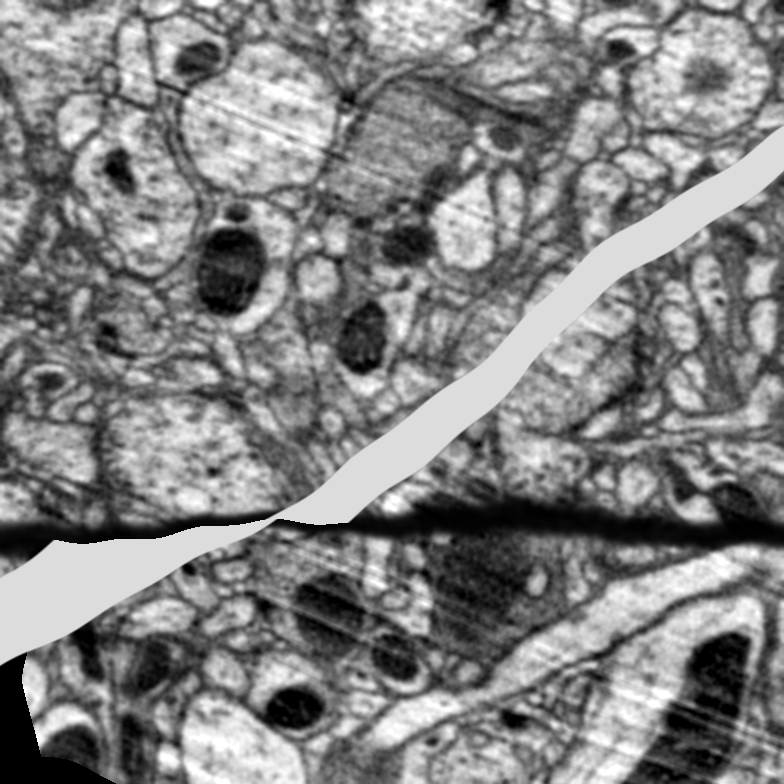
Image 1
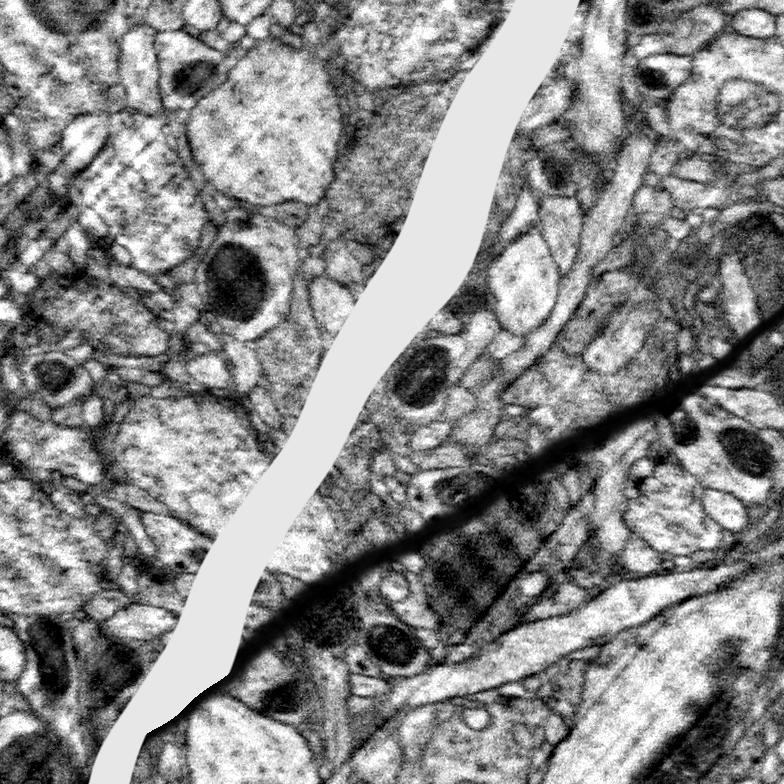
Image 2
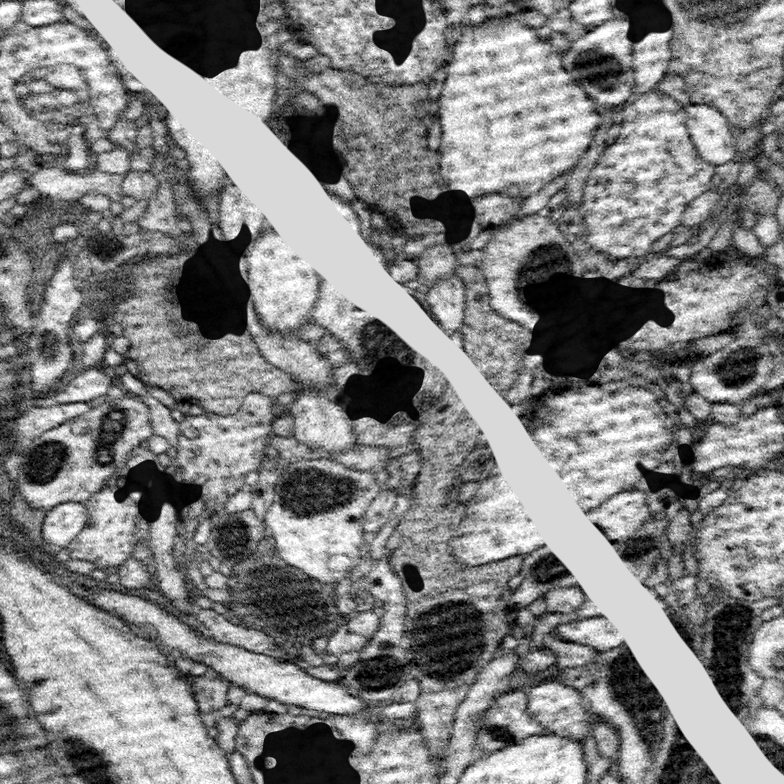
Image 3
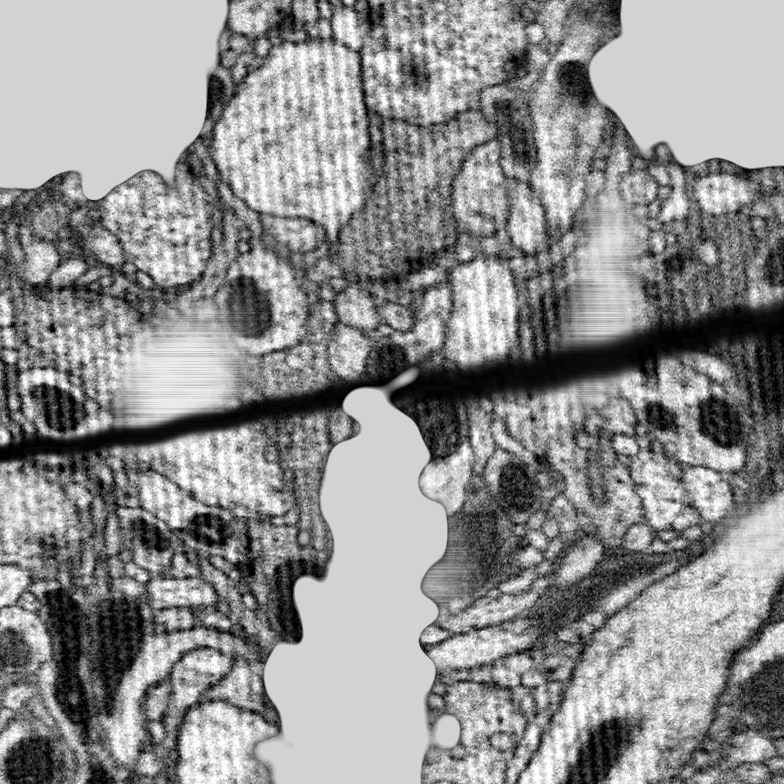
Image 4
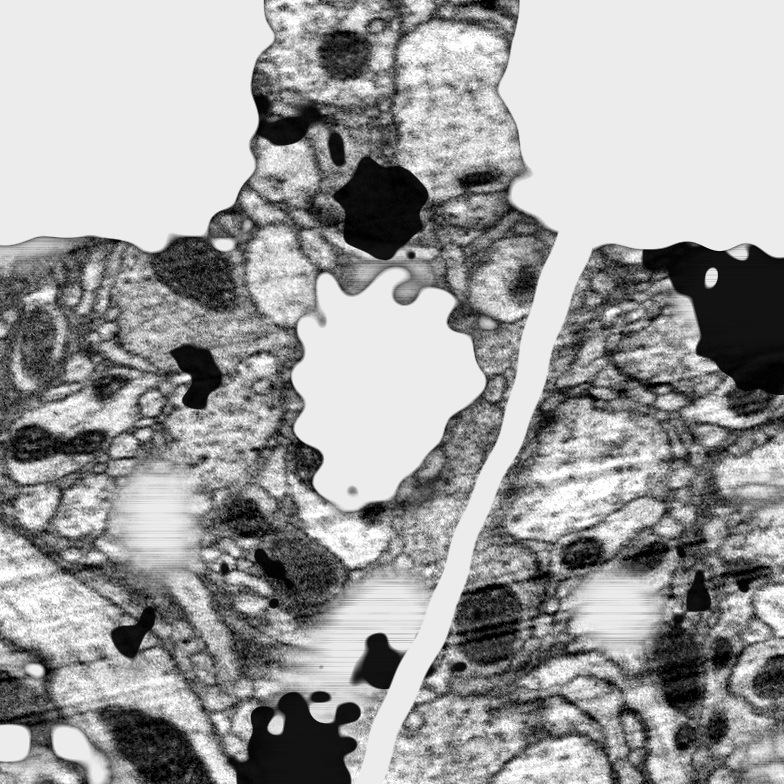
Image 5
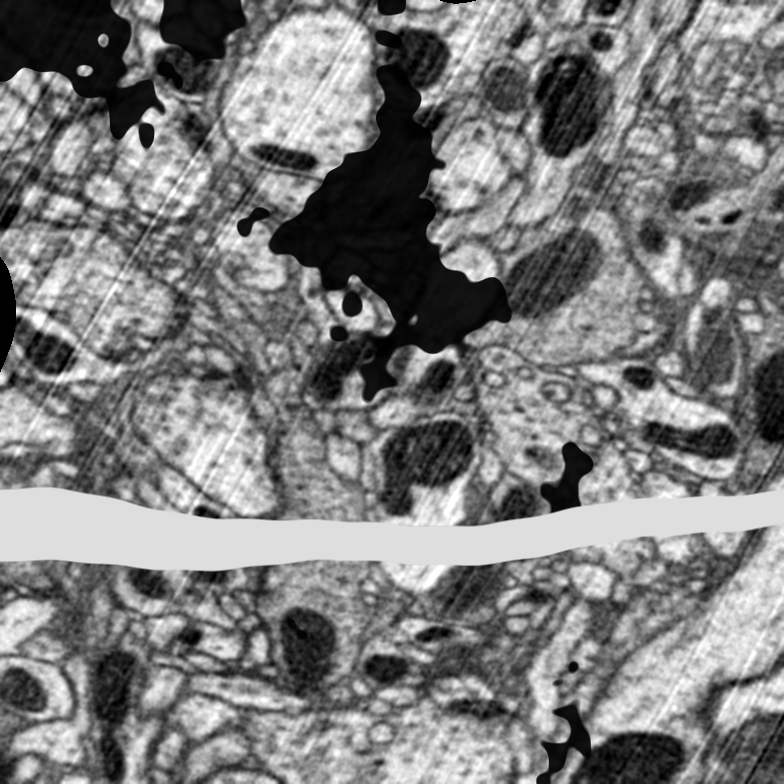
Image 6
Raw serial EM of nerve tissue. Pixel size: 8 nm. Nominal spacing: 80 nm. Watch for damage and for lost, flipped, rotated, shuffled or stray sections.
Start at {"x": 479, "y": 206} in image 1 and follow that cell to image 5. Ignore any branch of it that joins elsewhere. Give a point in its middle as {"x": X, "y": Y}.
{"x": 285, "y": 287}

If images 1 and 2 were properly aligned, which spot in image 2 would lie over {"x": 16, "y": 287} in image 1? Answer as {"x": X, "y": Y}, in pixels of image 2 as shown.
{"x": 17, "y": 277}

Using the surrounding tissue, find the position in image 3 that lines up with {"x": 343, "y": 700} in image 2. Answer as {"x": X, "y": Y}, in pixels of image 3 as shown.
{"x": 429, "y": 727}

